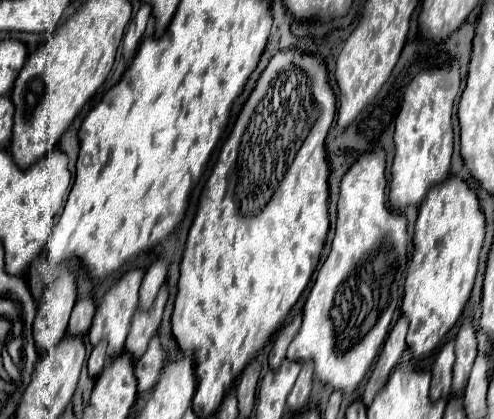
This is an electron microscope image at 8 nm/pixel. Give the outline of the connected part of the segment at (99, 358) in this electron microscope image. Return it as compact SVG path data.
M99 341L99 343L93 347L91 355L89 355L87 371L89 371L89 375L91 375L93 379L99 375L99 371L101 371L103 365L105 365L105 349L107 349L107 345L103 345L103 341Z

